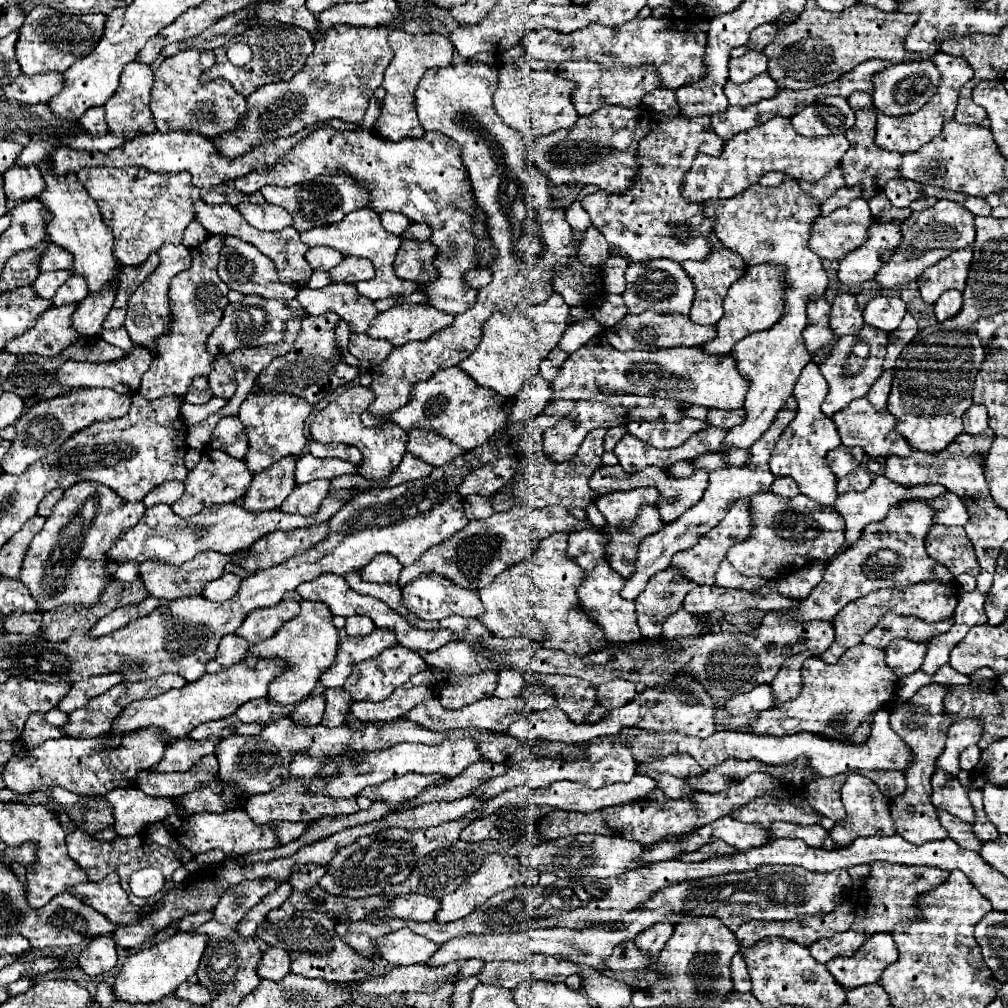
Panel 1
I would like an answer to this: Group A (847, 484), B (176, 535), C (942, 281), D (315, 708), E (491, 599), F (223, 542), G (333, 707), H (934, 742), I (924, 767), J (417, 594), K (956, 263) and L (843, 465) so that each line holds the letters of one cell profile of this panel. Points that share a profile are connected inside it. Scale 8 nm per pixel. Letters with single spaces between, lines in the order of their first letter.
A
B F
C K
D
E
G
H I
J
L

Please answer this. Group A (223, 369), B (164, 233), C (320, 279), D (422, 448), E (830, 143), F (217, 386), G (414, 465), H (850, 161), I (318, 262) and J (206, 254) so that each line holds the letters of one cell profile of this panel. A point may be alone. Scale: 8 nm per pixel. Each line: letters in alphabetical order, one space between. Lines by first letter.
A F
B
C
D
E
G
H
I
J

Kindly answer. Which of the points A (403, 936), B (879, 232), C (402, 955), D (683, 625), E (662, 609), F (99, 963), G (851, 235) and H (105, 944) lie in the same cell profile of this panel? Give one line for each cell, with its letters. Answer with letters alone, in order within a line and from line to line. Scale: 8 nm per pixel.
A C
B
D
E
F H
G

